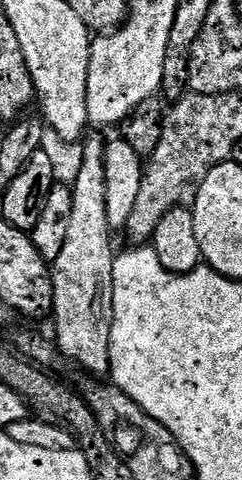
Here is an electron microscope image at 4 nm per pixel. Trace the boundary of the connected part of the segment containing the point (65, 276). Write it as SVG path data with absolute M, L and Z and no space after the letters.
M93 133L85 136L82 147L82 164L78 167L78 176L72 182L72 190L74 196L72 197L72 221L68 228L68 238L64 241L64 249L60 249L60 257L52 260L52 274L54 276L54 309L52 312L52 320L54 319L54 331L56 336L56 346L61 353L61 356L66 359L71 359L78 367L83 367L86 371L91 371L91 376L106 377L110 373L110 346L112 345L112 269L114 268L114 256L116 248L110 244L110 234L112 228L108 221L108 213L106 212L106 144L105 138L101 139L98 135Z

